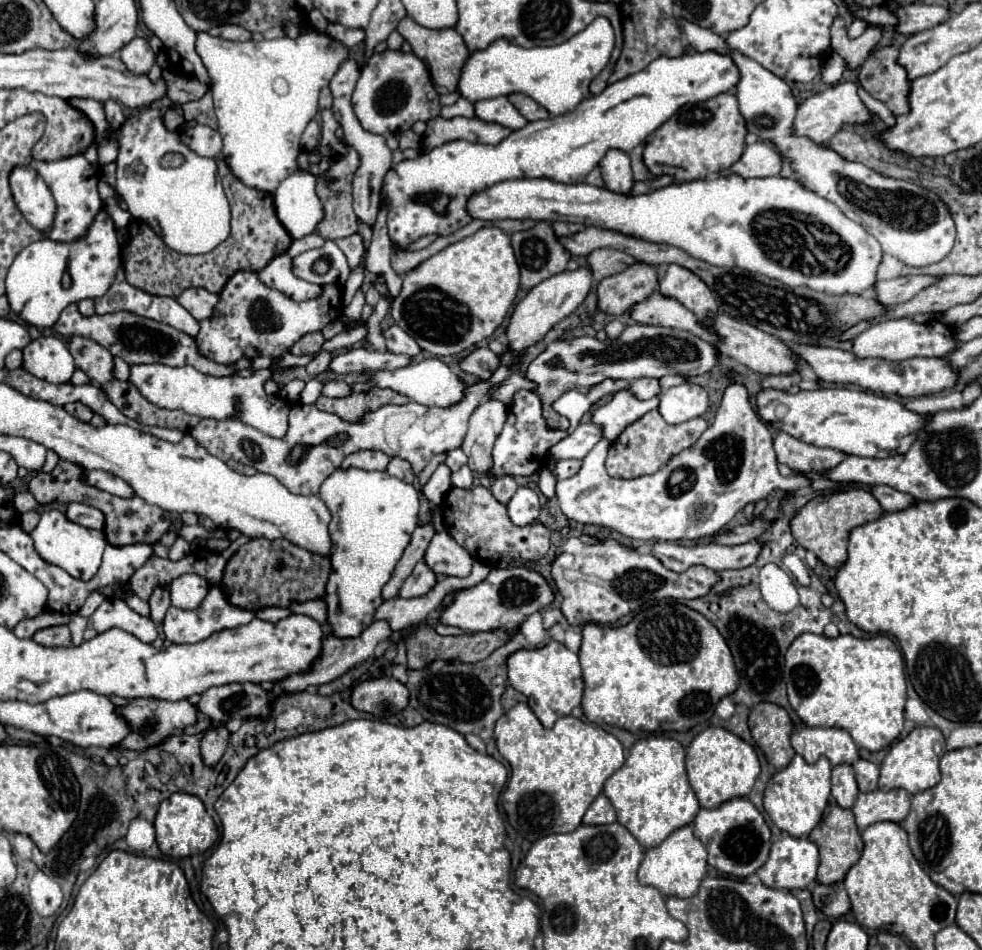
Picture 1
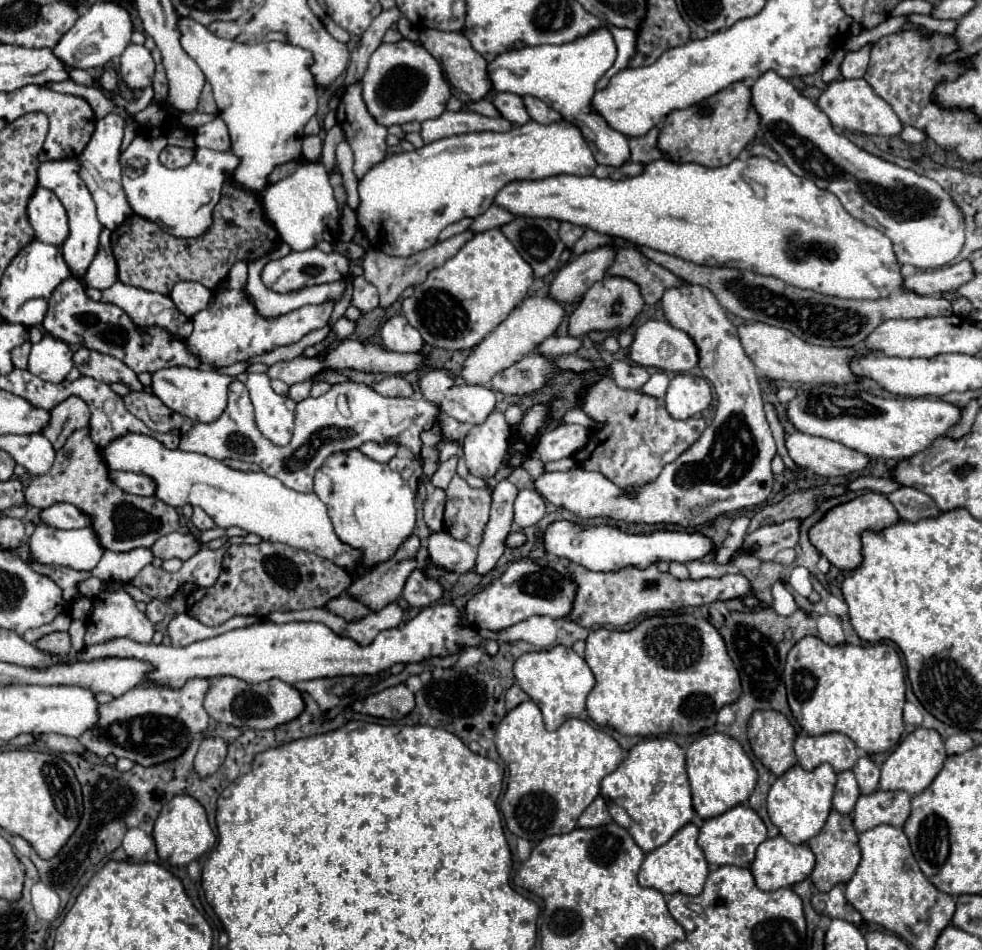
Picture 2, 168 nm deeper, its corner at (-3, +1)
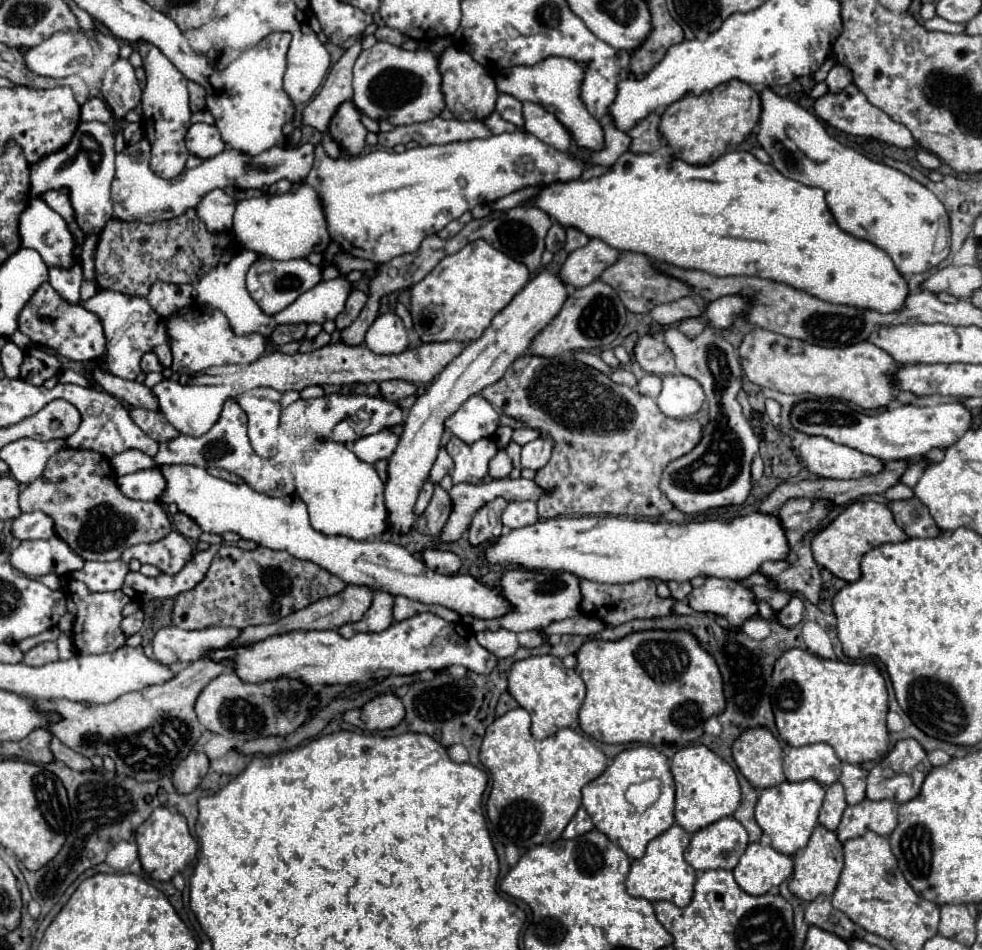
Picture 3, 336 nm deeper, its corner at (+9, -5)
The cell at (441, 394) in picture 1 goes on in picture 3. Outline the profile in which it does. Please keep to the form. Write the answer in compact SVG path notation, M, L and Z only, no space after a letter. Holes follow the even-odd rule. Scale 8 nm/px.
M474 395L450 419L446 419L446 427L458 439L472 445L482 437L496 439L498 419L498 411L482 395Z

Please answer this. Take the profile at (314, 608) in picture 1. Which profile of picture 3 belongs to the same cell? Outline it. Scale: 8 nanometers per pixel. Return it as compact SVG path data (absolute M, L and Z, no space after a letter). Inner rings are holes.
M494 499L486 503L472 519L472 525L468 529L468 541L472 545L486 543L492 539L498 539L502 533L502 511L506 509L506 499Z

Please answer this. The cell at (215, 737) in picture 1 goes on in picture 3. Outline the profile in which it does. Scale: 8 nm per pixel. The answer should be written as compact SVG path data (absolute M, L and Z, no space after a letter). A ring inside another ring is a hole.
M192 751L176 767L172 775L172 783L178 793L192 793L200 785L206 771L208 771L208 757L202 751Z

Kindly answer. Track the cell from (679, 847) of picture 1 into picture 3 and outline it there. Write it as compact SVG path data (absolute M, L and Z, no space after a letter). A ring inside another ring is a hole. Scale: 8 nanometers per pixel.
M672 825L668 831L652 839L646 847L646 855L634 859L630 865L630 875L626 879L628 893L632 897L644 897L652 903L670 901L678 907L686 907L692 901L694 879L696 879L696 871L684 859L684 851L688 845L690 845L690 835L678 825Z

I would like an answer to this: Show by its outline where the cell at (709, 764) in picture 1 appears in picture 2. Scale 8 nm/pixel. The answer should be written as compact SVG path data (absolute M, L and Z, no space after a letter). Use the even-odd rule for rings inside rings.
M712 733L696 739L686 751L686 769L692 785L694 811L702 819L716 817L718 813L724 813L734 805L746 803L758 781L754 763L744 753L742 745L724 733Z

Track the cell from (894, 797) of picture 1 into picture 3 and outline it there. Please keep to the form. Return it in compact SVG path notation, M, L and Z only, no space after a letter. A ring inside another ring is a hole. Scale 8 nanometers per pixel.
M864 799L856 805L848 805L842 821L838 825L838 839L844 843L846 839L860 837L868 831L888 837L898 823L898 805L892 801L870 801Z

